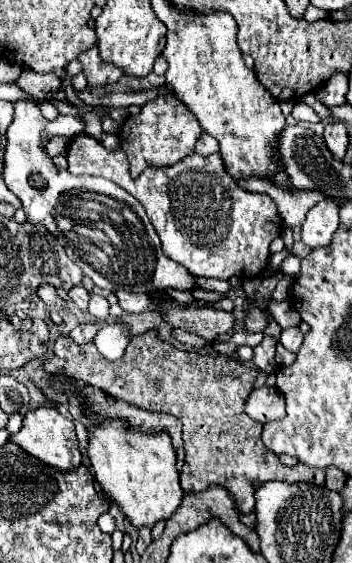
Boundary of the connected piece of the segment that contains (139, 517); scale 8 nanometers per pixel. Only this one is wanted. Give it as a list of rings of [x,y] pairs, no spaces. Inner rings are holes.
[[[56,372],[50,382],[50,388],[68,398],[80,398],[80,406],[84,408],[86,418],[94,424],[94,428],[90,428],[88,432],[88,458],[102,490],[120,506],[120,510],[138,528],[154,526],[158,520],[170,518],[184,496],[184,490],[178,482],[176,452],[172,448],[168,430],[142,432],[138,428],[130,428],[126,420],[116,420],[92,412],[88,396],[84,396],[84,392],[74,382],[76,380],[72,376]],[[78,392],[82,392],[82,396],[78,396]]]

